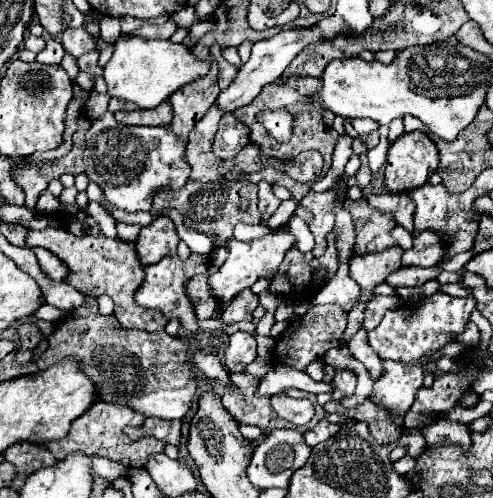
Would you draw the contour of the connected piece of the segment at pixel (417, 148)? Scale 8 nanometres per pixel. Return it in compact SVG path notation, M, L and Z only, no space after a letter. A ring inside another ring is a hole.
M415 130L401 134L387 152L385 184L389 192L409 192L429 180L429 172L437 170L439 156L433 140Z

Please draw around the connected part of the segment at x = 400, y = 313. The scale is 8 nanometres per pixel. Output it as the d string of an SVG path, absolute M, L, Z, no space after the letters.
M433 294L419 306L401 306L393 312L387 312L381 324L369 332L369 344L383 360L395 360L405 366L413 366L421 362L423 364L423 385L430 388L434 378L427 371L429 358L433 356L433 352L437 352L447 342L451 342L455 334L465 330L465 324L469 322L469 314L473 308L475 308L475 300L471 296L453 298L447 294Z

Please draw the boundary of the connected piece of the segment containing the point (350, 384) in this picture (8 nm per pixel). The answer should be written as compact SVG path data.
M335 368L333 386L337 390L341 390L347 396L351 396L355 392L355 384L357 384L357 376L355 376L355 372L351 368Z

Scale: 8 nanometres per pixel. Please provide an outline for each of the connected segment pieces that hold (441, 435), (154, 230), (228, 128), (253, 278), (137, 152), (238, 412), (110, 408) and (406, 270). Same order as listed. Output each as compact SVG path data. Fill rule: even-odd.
M437 418L433 424L425 426L421 432L423 432L429 448L441 446L441 444L459 444L459 446L471 444L471 432L467 426L449 422L443 418Z
M155 218L151 226L141 228L137 238L137 254L143 266L157 264L163 256L177 254L179 236L175 232L175 224L169 218Z
M225 114L215 132L213 154L221 160L229 160L237 152L241 152L243 146L247 144L249 144L249 128L243 122L239 122L233 114Z
M285 226L273 228L267 236L251 240L251 242L239 242L235 238L231 238L231 240L227 240L227 244L215 244L215 246L227 248L229 256L227 256L225 264L219 268L219 272L215 272L215 274L209 276L211 290L215 292L215 296L219 298L219 302L225 306L241 290L251 288L259 278L271 280L277 274L277 270L279 270L279 266L281 266L281 262L283 262L283 258L287 254L287 250L291 250L295 244L297 244L295 236Z
M107 110L99 120L91 124L87 132L87 148L83 160L85 174L91 182L103 188L107 202L127 212L149 212L155 190L181 188L187 182L191 168L183 154L185 144L179 142L179 138L171 130L123 126L113 118L113 112Z
M235 372L235 374L229 374L229 380L231 380L231 384L225 388L225 392L223 392L223 406L227 408L227 412L231 412L231 416L237 420L237 422L241 422L241 424L251 424L251 426L259 426L261 430L265 430L265 432L271 432L271 430L275 430L275 428L293 428L293 430L299 430L299 432L307 432L307 430L311 430L323 416L325 416L325 410L317 404L317 400L315 400L315 394L309 394L309 392L303 392L303 390L295 390L295 388L289 388L289 390L285 390L285 394L287 396L297 396L297 398L309 398L313 404L315 404L315 416L313 416L313 420L309 422L309 424L305 424L305 426L295 426L295 424L291 424L291 422L287 422L287 420L281 420L275 412L273 412L273 406L271 406L271 400L269 400L269 396L257 396L257 386L259 386L259 378L257 376L251 376L251 374L239 374L239 372Z
M97 402L93 408L89 408L83 416L79 416L73 424L69 434L63 440L49 442L47 448L57 460L63 460L71 452L83 452L83 454L99 454L109 460L121 462L127 468L143 468L147 462L149 454L157 454L165 450L165 442L159 442L155 438L141 438L141 440L129 440L123 434L123 426L141 426L145 422L145 416L141 412L135 412L133 408L121 406L121 404L107 404L107 402Z
M403 266L399 268L399 272L391 272L391 276L387 276L385 282L391 286L423 286L427 280L435 280L439 274L439 266Z

